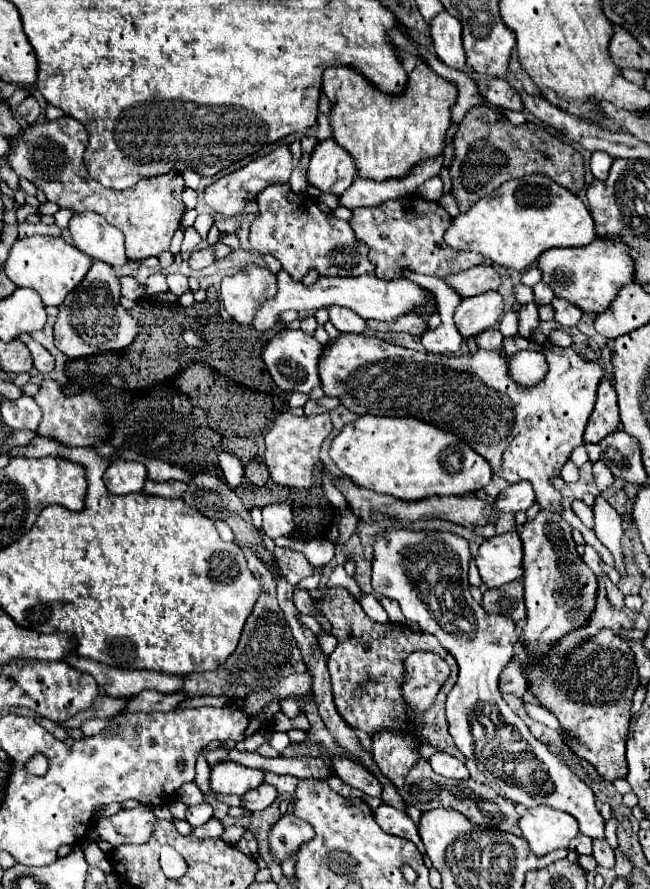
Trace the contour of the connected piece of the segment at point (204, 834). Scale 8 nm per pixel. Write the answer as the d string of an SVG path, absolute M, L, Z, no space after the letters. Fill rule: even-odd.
M210 818L206 824L202 824L202 826L198 826L198 828L192 828L192 834L196 836L196 838L220 838L220 834L224 832L224 828L222 828L222 824L220 824L220 820L216 820L216 818Z

